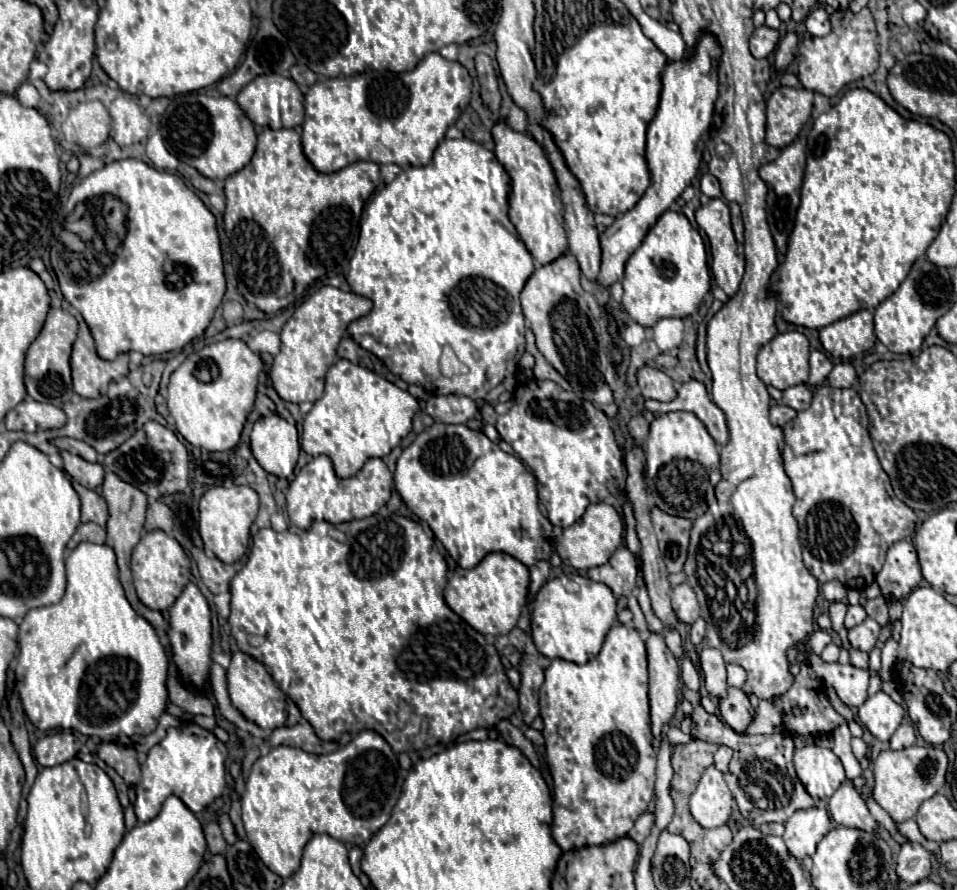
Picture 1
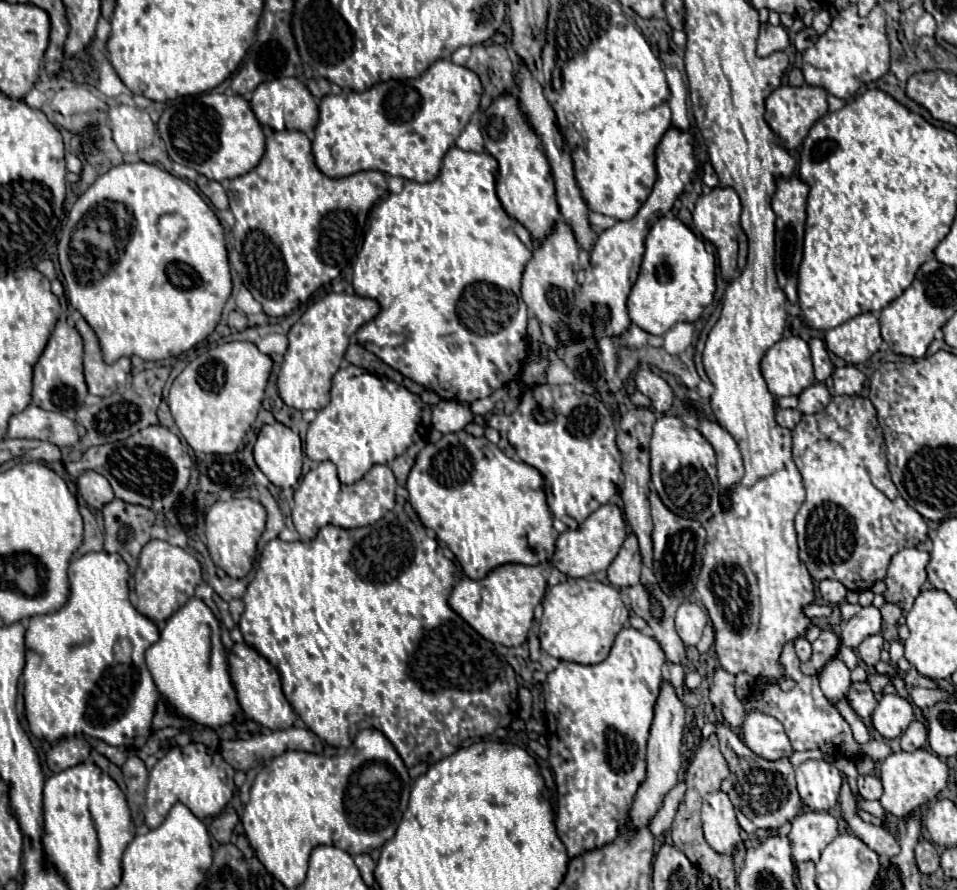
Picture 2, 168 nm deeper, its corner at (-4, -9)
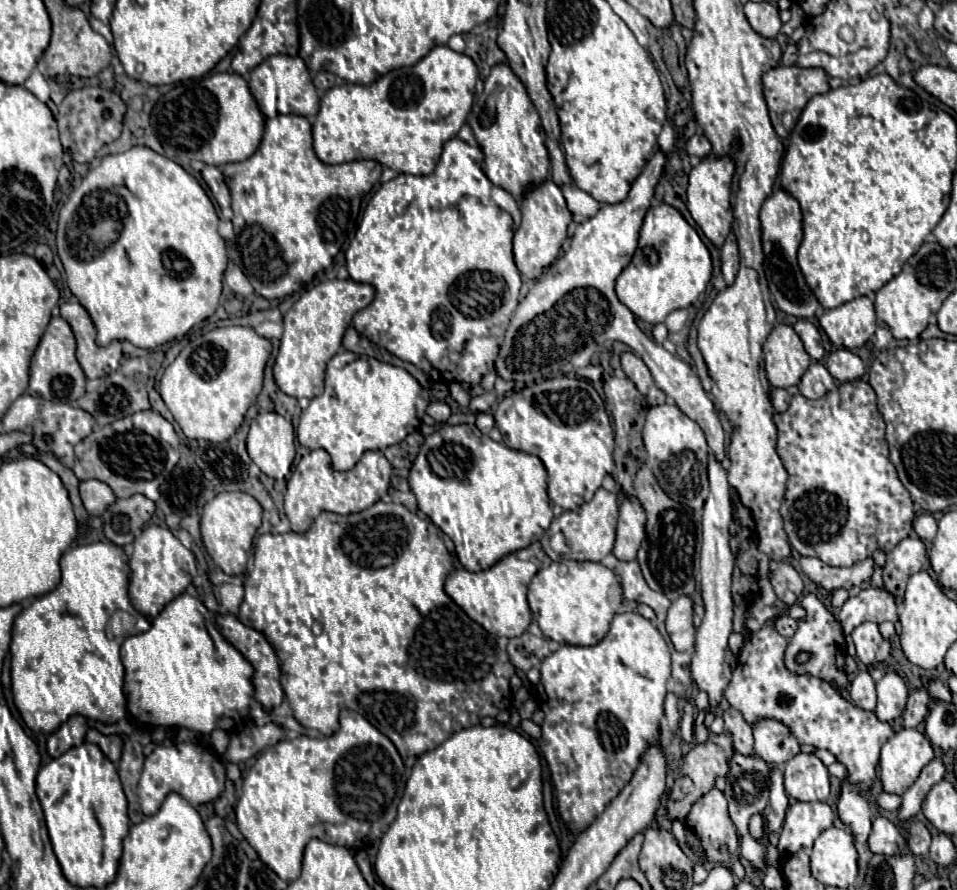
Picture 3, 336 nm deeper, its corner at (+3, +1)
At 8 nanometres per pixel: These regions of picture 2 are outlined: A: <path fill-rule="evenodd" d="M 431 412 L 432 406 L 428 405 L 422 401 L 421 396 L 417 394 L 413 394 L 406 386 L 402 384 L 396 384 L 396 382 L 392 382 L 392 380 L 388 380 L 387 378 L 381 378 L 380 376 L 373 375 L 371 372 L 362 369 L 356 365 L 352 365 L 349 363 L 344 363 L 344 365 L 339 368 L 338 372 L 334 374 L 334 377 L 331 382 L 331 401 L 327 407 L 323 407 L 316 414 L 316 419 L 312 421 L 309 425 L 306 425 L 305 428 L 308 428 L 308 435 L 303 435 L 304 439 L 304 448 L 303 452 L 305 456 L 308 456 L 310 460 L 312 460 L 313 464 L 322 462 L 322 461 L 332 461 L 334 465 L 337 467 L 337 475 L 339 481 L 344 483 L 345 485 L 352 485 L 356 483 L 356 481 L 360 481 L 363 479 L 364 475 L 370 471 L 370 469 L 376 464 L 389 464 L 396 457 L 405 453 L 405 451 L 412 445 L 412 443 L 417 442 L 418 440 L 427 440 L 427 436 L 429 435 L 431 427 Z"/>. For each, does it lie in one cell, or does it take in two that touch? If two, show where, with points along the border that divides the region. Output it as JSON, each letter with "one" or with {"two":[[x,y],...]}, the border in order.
{"A":"one"}

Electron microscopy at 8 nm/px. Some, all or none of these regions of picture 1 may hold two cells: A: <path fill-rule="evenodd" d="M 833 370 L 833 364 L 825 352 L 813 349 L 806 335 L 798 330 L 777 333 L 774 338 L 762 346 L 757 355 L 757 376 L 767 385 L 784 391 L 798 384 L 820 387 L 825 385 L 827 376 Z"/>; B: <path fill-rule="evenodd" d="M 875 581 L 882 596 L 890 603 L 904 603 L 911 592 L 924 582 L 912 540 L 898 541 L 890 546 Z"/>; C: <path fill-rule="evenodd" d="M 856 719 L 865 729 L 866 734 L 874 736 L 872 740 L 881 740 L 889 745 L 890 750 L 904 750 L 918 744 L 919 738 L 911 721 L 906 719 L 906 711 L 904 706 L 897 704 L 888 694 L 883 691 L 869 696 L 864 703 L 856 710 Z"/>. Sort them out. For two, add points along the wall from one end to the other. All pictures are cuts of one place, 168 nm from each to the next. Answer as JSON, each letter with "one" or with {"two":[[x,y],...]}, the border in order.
{"A":{"two":[[812,348],[808,355],[807,383]]},"B":"one","C":{"two":[[906,719],[895,729],[889,738],[888,744]]}}

